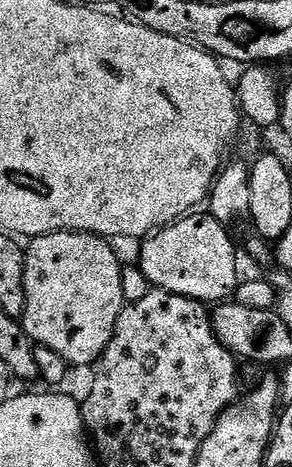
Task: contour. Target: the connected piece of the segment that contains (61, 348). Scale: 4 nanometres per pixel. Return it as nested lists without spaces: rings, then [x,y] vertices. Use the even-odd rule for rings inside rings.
[[[62,230],[32,238],[25,246],[25,312],[21,319],[23,330],[36,346],[44,346],[57,352],[68,367],[87,366],[98,363],[113,336],[113,328],[121,316],[125,301],[123,298],[122,272],[124,263],[119,263],[110,241],[98,238],[96,234],[78,230]]]

